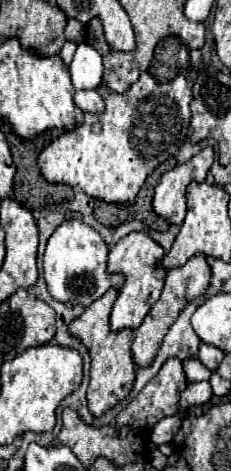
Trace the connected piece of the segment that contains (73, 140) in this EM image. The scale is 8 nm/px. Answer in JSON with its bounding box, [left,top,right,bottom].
[38,72,192,204]

